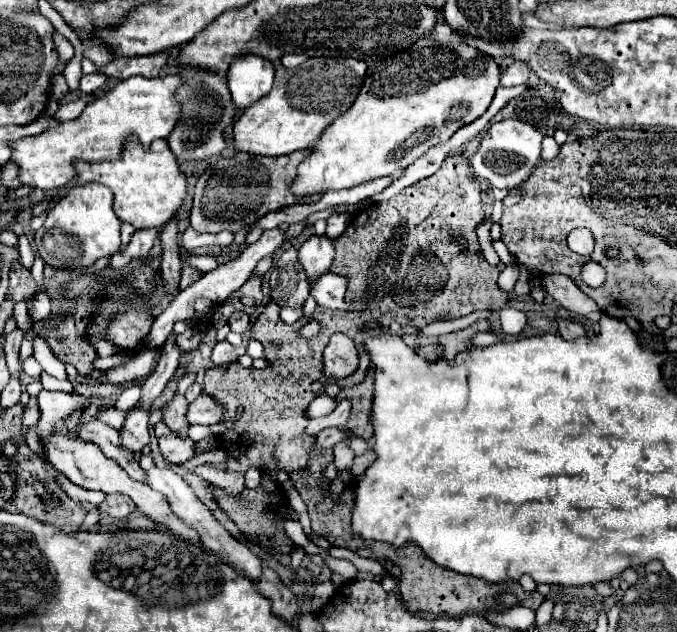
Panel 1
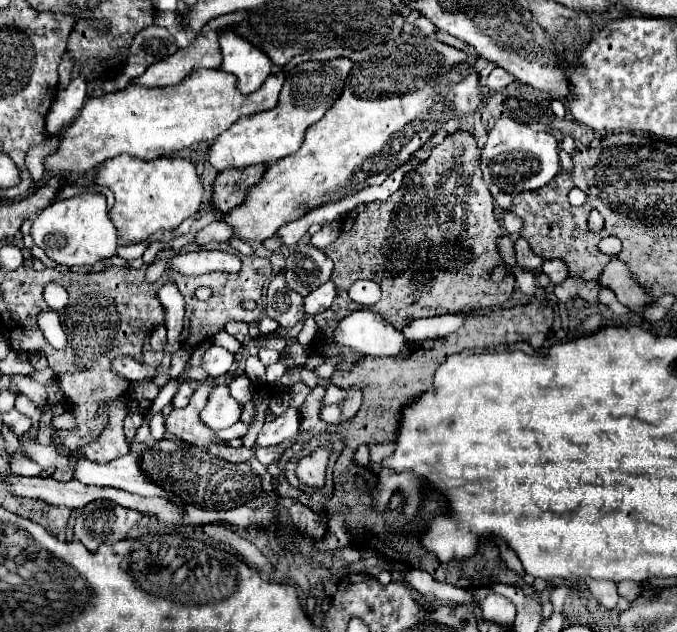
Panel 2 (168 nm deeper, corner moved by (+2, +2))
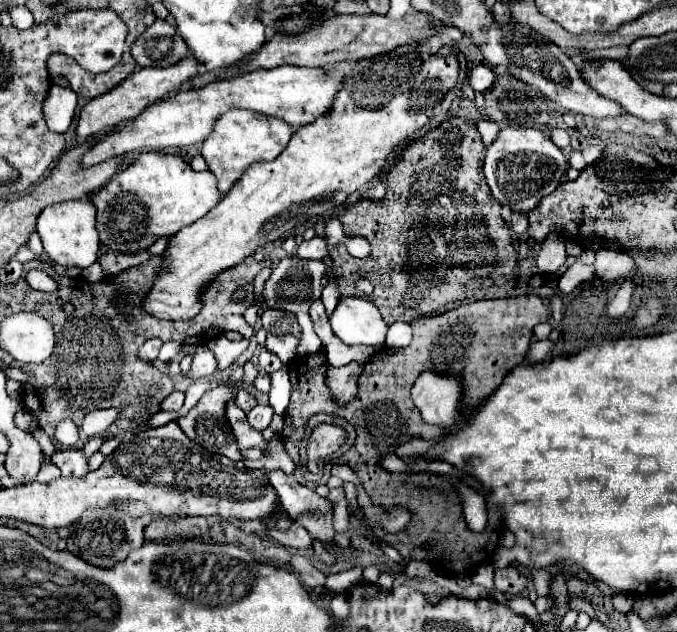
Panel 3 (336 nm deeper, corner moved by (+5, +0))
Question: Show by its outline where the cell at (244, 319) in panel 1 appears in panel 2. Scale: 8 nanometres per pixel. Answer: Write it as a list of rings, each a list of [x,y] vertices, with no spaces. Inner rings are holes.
[[[228,321],[226,323],[226,331],[230,335],[234,335],[240,343],[248,339],[248,323],[244,323],[244,321]]]

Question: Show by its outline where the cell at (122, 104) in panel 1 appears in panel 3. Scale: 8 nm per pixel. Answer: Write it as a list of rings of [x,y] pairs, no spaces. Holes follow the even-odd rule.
[[[281,65],[275,69],[257,69],[235,79],[215,81],[199,91],[183,91],[175,97],[149,105],[135,121],[131,119],[125,127],[117,127],[117,135],[107,135],[83,155],[83,167],[91,167],[105,159],[121,157],[127,153],[139,153],[141,149],[161,151],[165,147],[187,147],[193,143],[201,143],[213,131],[215,121],[225,111],[237,107],[279,117],[287,125],[297,129],[317,121],[319,117],[325,117],[331,111],[335,93],[341,89],[341,83],[343,73],[335,69]]]

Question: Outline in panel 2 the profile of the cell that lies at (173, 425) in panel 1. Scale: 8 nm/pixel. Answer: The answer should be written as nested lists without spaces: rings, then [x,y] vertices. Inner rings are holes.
[[[213,384],[199,386],[186,407],[174,409],[168,415],[168,419],[166,419],[166,433],[168,435],[174,435],[176,439],[188,441],[194,445],[208,445],[212,441],[222,443],[214,435],[214,431],[210,431],[210,427],[202,425],[202,421],[198,419],[198,413],[200,413],[200,409],[205,407],[208,395],[213,387]]]

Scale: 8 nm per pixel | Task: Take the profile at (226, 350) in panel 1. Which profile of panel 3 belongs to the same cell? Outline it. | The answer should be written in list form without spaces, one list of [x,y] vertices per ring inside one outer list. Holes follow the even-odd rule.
[[[201,345],[195,349],[193,353],[193,363],[191,363],[191,369],[189,369],[189,377],[191,379],[201,379],[201,377],[209,377],[217,371],[217,359],[215,355],[211,353],[209,347]]]

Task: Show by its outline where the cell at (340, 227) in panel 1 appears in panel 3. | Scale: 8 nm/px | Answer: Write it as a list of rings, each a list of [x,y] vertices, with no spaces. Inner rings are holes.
[[[313,237],[311,241],[303,241],[299,247],[297,247],[297,257],[301,259],[323,259],[327,255],[327,245],[325,245],[325,239],[323,237]]]

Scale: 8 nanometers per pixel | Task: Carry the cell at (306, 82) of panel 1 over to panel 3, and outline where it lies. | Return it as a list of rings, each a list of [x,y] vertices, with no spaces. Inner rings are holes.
[[[231,109],[223,117],[219,117],[213,133],[203,141],[201,155],[207,163],[207,169],[217,177],[221,195],[225,195],[251,163],[273,161],[275,155],[279,155],[287,147],[291,135],[291,127],[287,127],[277,117],[243,115],[243,109]]]

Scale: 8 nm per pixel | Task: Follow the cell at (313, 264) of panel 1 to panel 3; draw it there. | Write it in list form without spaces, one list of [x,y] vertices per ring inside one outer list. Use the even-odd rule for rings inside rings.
[[[299,257],[281,259],[281,263],[273,269],[271,277],[265,281],[265,287],[263,287],[265,299],[263,299],[261,307],[289,311],[297,317],[297,321],[301,325],[302,335],[299,347],[296,349],[296,355],[309,355],[321,347],[321,341],[313,329],[313,322],[309,319],[309,305],[315,299],[321,299],[321,291],[325,287],[325,281],[327,281],[327,269],[325,269],[323,261],[305,261]]]

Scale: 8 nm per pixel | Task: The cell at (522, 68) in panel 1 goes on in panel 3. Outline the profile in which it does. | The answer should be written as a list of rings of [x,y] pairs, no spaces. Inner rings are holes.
[[[475,65],[471,71],[469,71],[469,81],[471,81],[471,87],[473,91],[485,91],[489,89],[493,83],[495,83],[495,73],[487,67],[487,65]]]

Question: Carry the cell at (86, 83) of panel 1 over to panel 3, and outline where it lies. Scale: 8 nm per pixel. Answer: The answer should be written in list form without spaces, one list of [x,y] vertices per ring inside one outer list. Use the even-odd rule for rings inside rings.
[[[53,85],[43,101],[43,117],[51,131],[65,133],[73,121],[77,95],[69,87]]]

